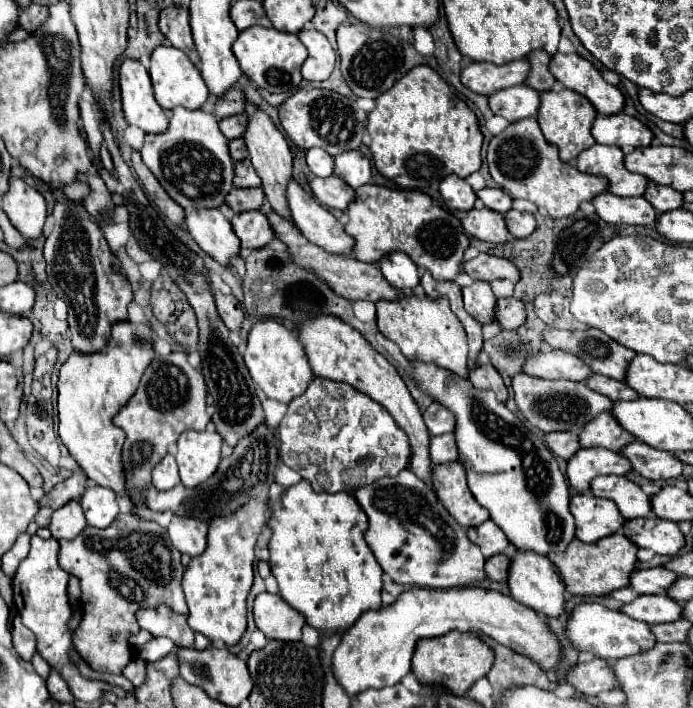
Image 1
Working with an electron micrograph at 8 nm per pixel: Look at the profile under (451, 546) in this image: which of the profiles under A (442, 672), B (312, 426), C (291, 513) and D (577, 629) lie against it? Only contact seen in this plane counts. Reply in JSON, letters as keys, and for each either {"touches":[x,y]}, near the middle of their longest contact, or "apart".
{"A":"apart","B":{"touches":[381,477]},"C":{"touches":[366,530]},"D":"apart"}

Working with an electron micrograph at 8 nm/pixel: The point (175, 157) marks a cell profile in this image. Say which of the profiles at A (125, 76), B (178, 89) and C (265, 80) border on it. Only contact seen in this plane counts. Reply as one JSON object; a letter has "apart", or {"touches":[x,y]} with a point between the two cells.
{"A":{"touches":[163,131]},"B":{"touches":[187,108]},"C":"apart"}

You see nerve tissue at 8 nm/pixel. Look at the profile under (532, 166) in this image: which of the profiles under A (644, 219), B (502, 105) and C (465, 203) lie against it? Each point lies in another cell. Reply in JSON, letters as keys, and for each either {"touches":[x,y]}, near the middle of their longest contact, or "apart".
{"A":{"touches":[598,194]},"B":{"touches":[522,118]},"C":"apart"}

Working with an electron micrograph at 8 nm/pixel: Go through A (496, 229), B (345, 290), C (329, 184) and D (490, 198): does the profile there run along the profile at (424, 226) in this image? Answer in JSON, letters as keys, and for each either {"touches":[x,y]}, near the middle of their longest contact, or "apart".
{"A":{"touches":[462,225]},"B":{"touches":[364,261]},"C":{"touches":[351,201]},"D":"apart"}

